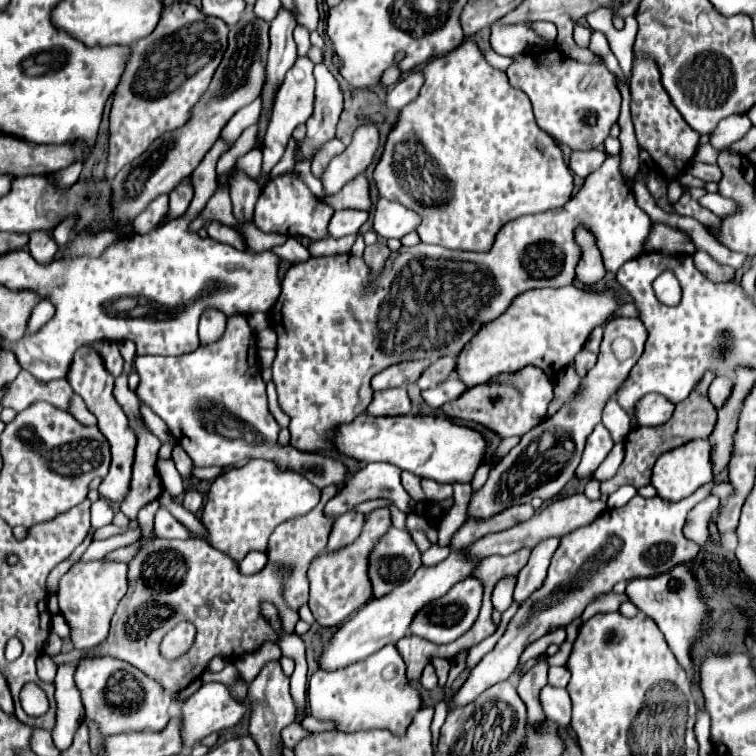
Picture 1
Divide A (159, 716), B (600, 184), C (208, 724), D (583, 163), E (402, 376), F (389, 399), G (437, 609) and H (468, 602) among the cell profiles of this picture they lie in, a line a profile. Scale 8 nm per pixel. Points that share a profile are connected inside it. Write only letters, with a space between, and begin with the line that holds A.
A
B
C
D
E
F
G H

